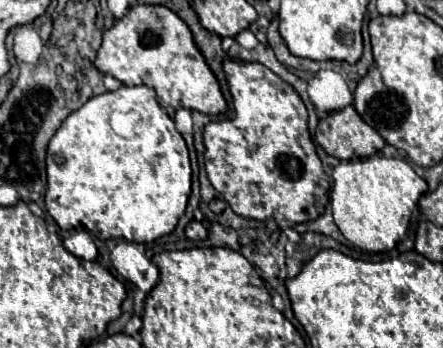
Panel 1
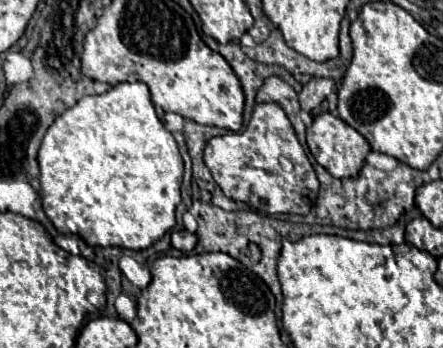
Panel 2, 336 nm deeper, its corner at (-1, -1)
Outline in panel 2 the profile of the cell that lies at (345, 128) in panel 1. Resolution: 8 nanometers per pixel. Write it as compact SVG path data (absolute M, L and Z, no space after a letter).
M320 113L318 117L314 117L314 123L306 129L306 143L314 159L332 177L338 177L338 179L356 177L356 173L360 173L366 161L366 155L370 153L368 141L356 129L352 129L348 123L344 123L340 117L334 117L332 113Z

